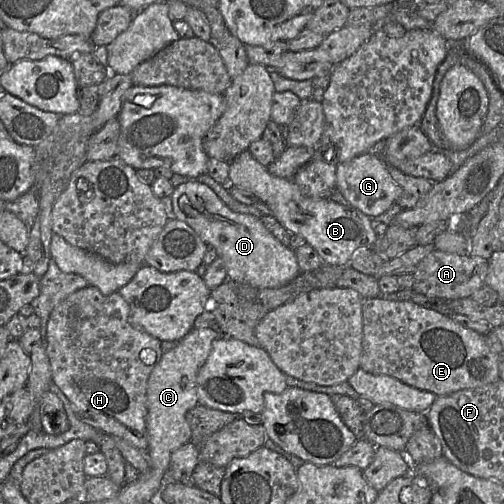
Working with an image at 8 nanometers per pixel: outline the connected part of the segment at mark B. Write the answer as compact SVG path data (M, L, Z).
M243 151L229 163L229 182L232 186L254 193L264 202L281 225L291 234L302 236L320 255L325 264L348 266L360 248L372 248L378 235L371 218L354 212L331 199L310 198L302 194L292 179L270 174L249 152Z

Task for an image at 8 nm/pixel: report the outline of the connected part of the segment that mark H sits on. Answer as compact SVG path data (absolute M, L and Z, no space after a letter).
M90 285L59 303L47 324L47 355L52 382L68 398L76 416L97 430L122 438L142 451L148 450L147 383L163 355L161 344L160 340L131 323L130 307L118 291L106 295Z

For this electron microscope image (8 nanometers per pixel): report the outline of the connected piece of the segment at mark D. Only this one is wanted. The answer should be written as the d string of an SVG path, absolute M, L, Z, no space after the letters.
M188 180L175 188L171 198L175 218L186 222L207 245L216 249L217 256L224 261L227 279L263 289L286 286L300 275L291 247L275 238L260 218L230 210L207 185Z

